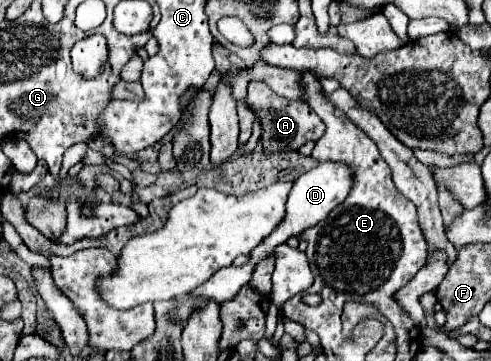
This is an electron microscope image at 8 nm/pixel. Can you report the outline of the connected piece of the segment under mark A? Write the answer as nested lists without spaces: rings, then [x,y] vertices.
[[[252,80],[248,84],[248,102],[252,104],[254,112],[262,120],[262,144],[268,152],[288,152],[298,150],[308,140],[316,140],[324,134],[324,122],[314,114],[314,110],[306,102],[292,102],[278,94],[274,94],[264,82]]]

